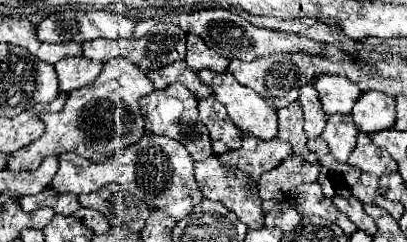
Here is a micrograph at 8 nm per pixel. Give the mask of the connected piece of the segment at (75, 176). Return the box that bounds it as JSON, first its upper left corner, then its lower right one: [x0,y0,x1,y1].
[50,134,202,220]

